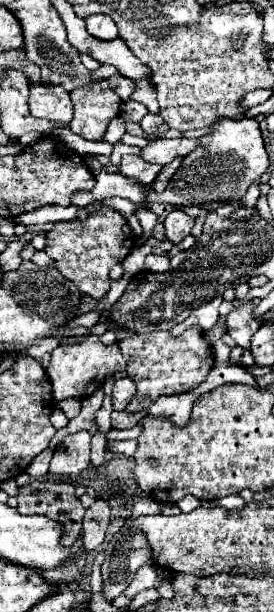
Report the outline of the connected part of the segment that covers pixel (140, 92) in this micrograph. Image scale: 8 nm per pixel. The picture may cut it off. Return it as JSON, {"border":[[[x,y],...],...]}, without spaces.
{"border":[[[138,81],[138,83],[136,83],[134,93],[130,95],[130,99],[144,103],[144,105],[146,105],[146,109],[148,109],[150,113],[158,113],[156,89],[154,89],[154,85],[152,85],[152,83],[148,83],[148,81]]]}

